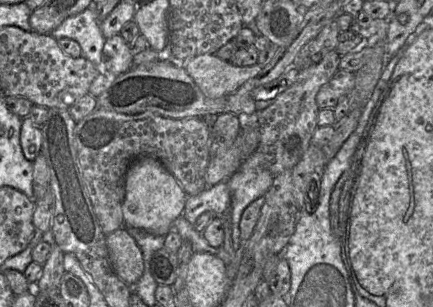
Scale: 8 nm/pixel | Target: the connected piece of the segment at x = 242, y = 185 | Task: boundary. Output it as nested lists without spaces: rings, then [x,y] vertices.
[[[255,150],[248,156],[240,168],[232,175],[228,182],[220,182],[195,196],[187,196],[183,215],[173,222],[172,231],[177,231],[183,240],[191,243],[194,253],[208,253],[218,256],[223,260],[223,247],[215,248],[208,244],[203,233],[194,229],[197,218],[205,212],[214,217],[222,215],[230,209],[232,222],[232,241],[235,251],[240,244],[240,221],[245,209],[258,198],[265,196],[273,183],[274,176],[263,166],[263,156],[259,150]]]

